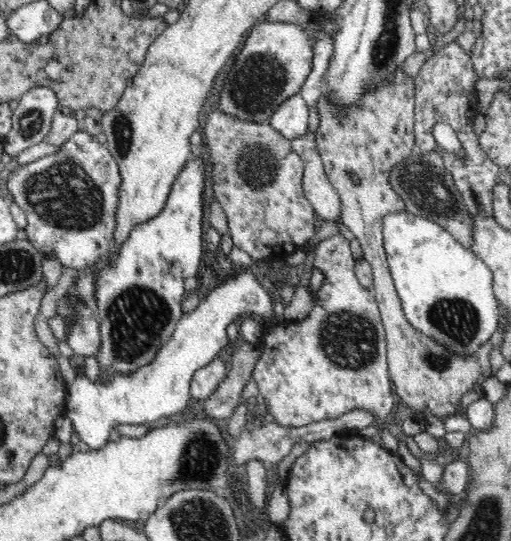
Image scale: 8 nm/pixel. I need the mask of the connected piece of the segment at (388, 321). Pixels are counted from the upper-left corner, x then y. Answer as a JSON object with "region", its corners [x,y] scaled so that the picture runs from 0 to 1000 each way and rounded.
{"region":[[[779,128],[771,157],[716,168],[705,190],[708,194],[689,198],[689,209],[681,205],[681,220],[665,227],[654,216],[654,194],[646,194],[630,176],[630,231],[618,250],[626,294],[650,346],[661,353],[665,372],[673,375],[673,416],[693,431],[697,445],[708,457],[712,479],[732,501],[728,538],[736,545],[751,612],[759,619],[759,671],[763,704],[775,712],[771,723],[779,723],[783,738],[814,760],[826,782],[830,760],[841,760],[861,774],[877,774],[900,763],[900,745],[908,730],[928,723],[928,708],[943,693],[943,682],[932,660],[885,660],[873,645],[841,634],[841,627],[834,627],[830,619],[822,623],[822,616],[798,597],[763,505],[751,449],[751,405],[763,397],[798,394],[787,364],[763,342],[763,316],[787,294],[802,290],[810,275],[810,153],[798,150],[791,131]]]}

